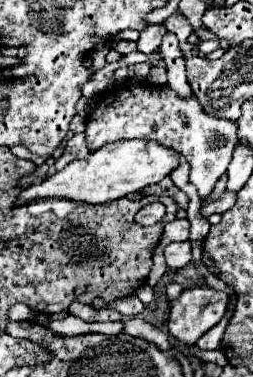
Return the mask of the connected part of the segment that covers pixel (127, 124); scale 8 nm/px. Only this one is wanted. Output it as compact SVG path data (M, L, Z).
M135 80L119 82L95 98L95 110L87 118L85 136L89 150L99 150L103 144L119 142L123 138L147 138L181 152L191 166L189 180L201 198L207 198L215 182L225 174L231 154L237 146L235 122L211 118L203 112L193 96L189 100L183 100L169 88Z

